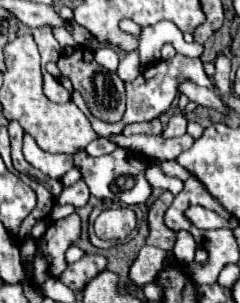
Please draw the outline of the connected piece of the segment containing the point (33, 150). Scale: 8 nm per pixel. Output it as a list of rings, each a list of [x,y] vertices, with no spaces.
[[[31,134],[23,136],[23,156],[31,166],[43,170],[47,176],[57,180],[61,180],[74,167],[73,154],[45,152],[37,146]]]

